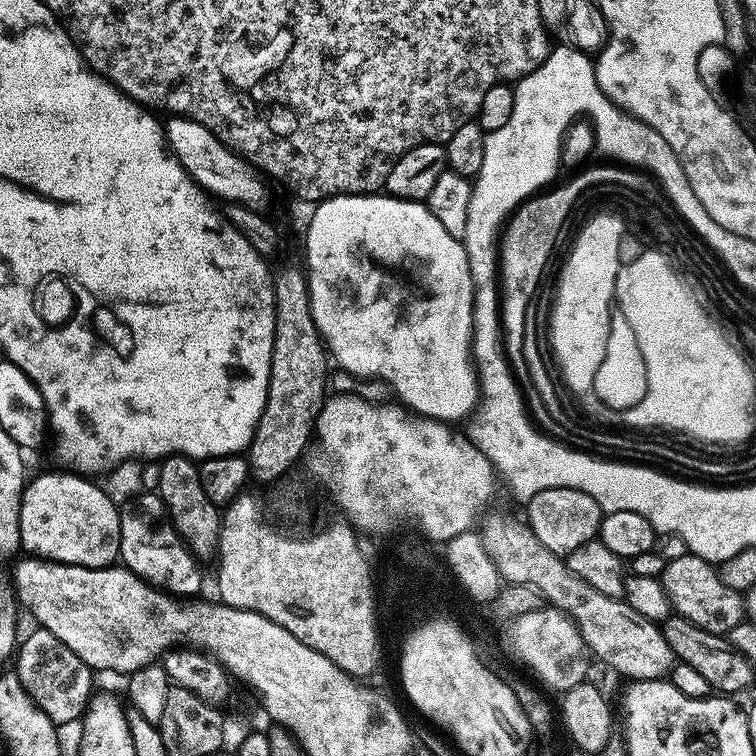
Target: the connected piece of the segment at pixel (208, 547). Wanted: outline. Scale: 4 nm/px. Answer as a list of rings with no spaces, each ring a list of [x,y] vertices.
[[[165,456],[159,461],[158,495],[164,503],[167,519],[188,546],[189,552],[201,561],[217,555],[220,546],[221,509],[202,490],[202,478],[195,460],[187,456]]]

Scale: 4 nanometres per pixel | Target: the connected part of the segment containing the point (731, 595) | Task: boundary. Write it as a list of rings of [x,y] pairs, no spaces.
[[[683,555],[676,556],[673,560],[669,559],[658,577],[660,585],[666,590],[668,601],[672,603],[672,612],[677,616],[686,618],[691,624],[702,630],[712,632],[716,636],[727,636],[730,630],[734,630],[734,626],[738,626],[740,621],[745,619],[745,597],[739,592],[730,590],[730,586],[726,586],[726,582],[722,582],[717,565],[713,561],[703,560],[701,556]]]

